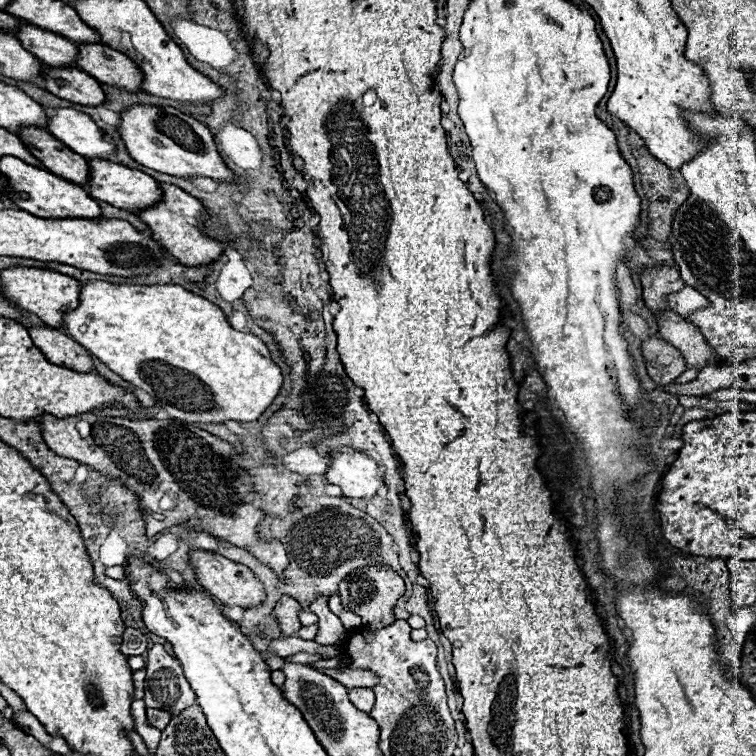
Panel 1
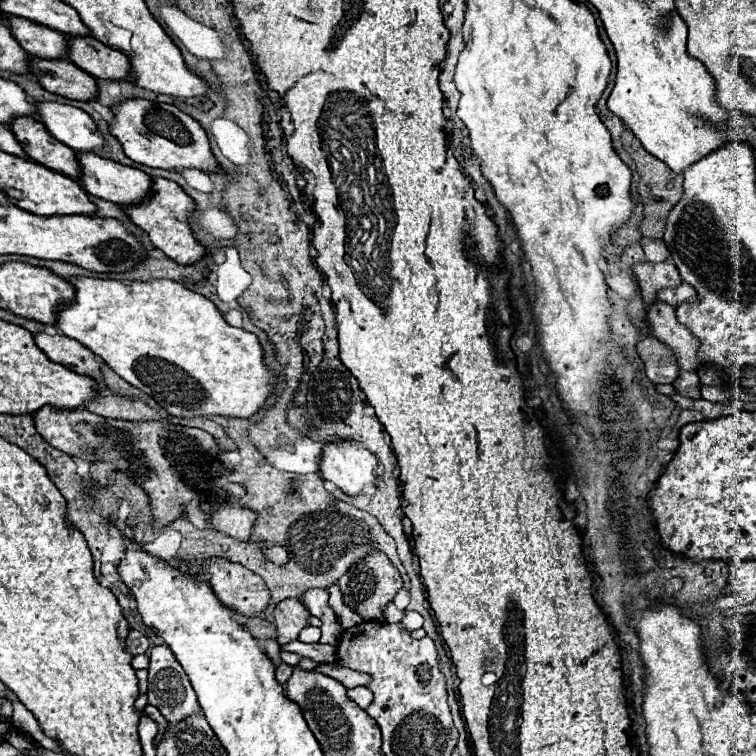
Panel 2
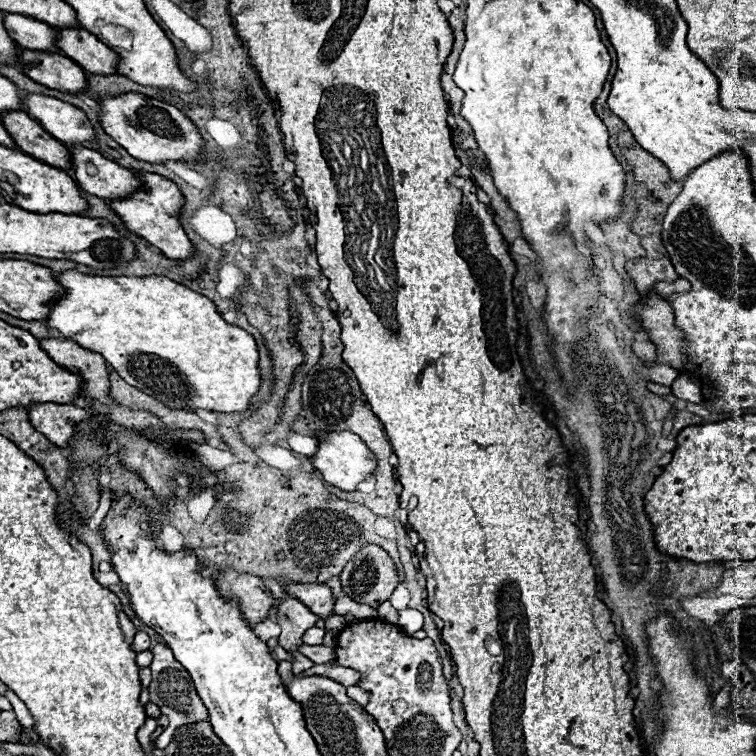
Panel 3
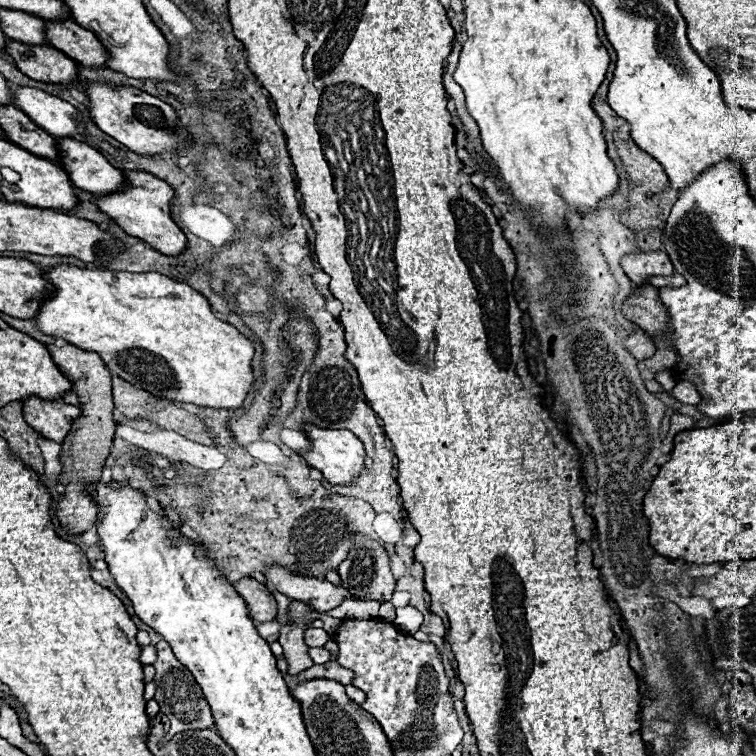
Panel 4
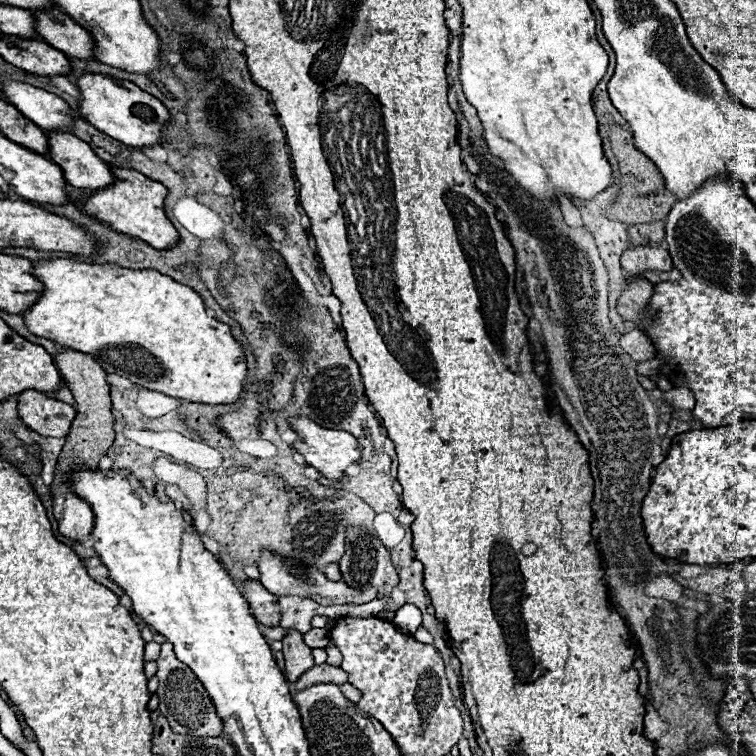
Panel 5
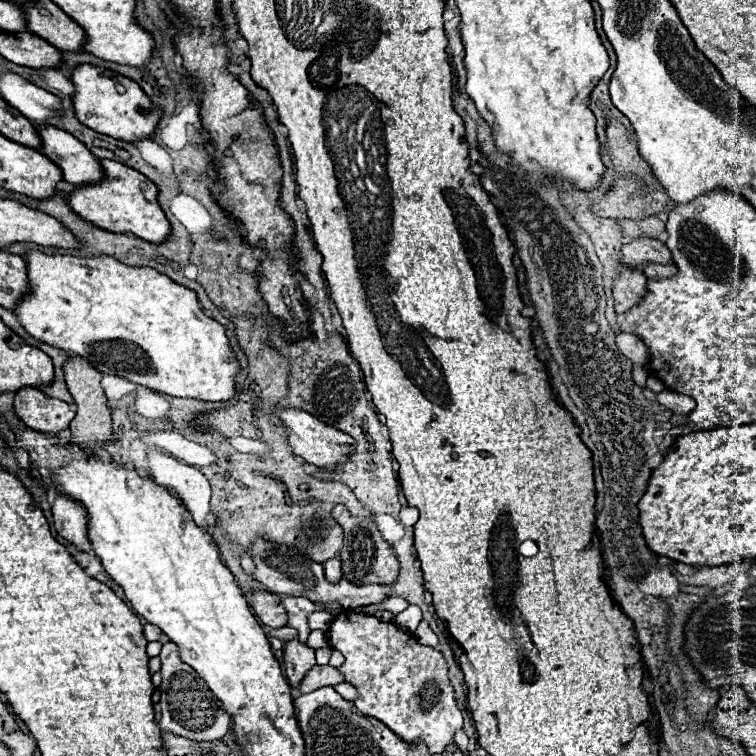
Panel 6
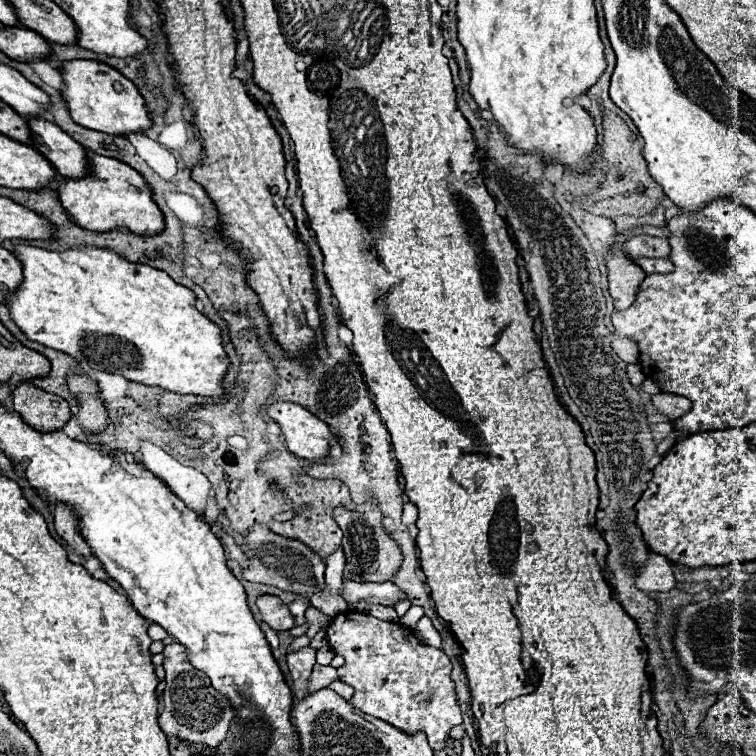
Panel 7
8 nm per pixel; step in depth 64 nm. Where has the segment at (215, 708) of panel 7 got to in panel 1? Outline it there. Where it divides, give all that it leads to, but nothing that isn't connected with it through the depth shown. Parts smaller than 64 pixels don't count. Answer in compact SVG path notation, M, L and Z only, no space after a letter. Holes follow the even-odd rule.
M154 644L146 652L146 682L144 682L144 704L146 708L172 710L180 714L196 700L190 684L184 678L182 666L174 660L162 644Z

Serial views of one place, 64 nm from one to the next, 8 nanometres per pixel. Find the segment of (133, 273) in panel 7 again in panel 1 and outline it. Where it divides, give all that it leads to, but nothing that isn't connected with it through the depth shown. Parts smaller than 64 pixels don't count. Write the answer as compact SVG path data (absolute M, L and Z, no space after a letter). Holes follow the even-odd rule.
M86 282L80 288L80 306L64 314L64 332L100 358L114 374L148 392L170 418L184 422L256 422L274 402L284 382L282 370L274 364L270 350L258 336L234 330L216 304L176 284L128 286Z

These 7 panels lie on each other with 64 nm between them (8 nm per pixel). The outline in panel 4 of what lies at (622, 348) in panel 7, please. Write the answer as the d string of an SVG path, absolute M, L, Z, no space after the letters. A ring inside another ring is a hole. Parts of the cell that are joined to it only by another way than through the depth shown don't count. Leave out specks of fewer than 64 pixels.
M636 330L634 334L630 334L626 338L624 346L632 352L632 356L638 361L652 358L654 356L654 350L656 350L652 338L644 330Z

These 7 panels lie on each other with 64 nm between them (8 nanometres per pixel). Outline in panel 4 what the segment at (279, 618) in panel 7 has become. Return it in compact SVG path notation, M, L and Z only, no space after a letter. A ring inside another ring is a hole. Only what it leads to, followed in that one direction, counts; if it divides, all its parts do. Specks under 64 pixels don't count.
M244 576L236 582L232 582L236 592L244 598L248 606L248 614L254 622L272 622L276 620L276 600L268 592L266 586L262 586L258 580Z

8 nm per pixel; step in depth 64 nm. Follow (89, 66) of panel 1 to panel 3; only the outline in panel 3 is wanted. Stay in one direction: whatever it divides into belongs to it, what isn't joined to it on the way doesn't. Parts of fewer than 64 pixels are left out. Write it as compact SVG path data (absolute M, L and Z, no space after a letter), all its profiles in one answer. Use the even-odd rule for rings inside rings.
M64 28L58 32L58 48L72 58L82 70L104 74L116 74L116 64L120 64L120 56L112 52L112 48L104 48L96 36L88 30Z

